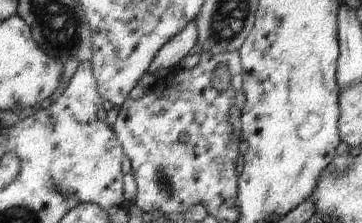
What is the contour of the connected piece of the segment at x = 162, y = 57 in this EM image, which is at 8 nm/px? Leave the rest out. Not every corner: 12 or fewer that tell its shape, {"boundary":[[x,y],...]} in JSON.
{"boundary":[[195,20],[154,57],[147,73],[175,70],[195,50]]}

